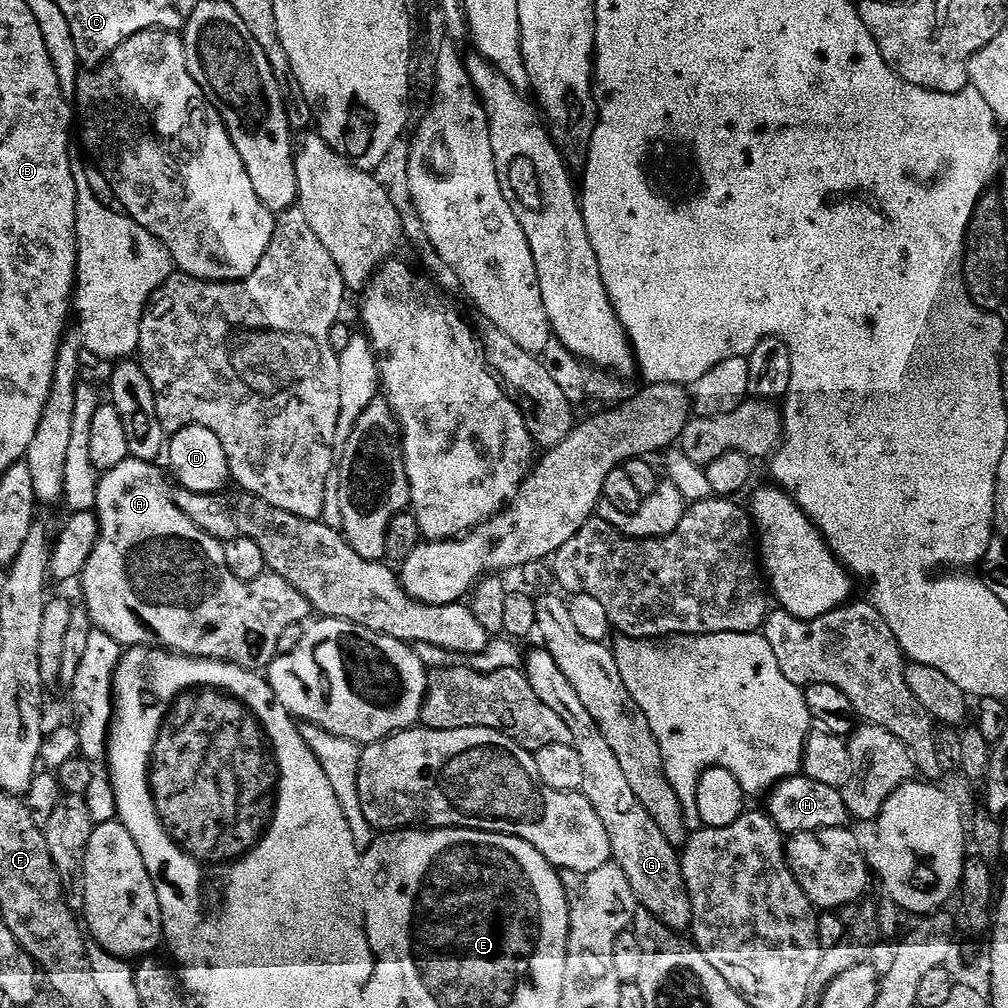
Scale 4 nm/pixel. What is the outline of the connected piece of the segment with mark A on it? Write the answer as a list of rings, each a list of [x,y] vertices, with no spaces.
[[[131,458],[118,462],[118,466],[107,469],[96,481],[96,521],[100,523],[100,532],[96,535],[96,542],[88,561],[84,564],[82,581],[84,580],[83,607],[88,611],[93,629],[104,631],[121,646],[151,646],[162,648],[169,652],[179,652],[182,656],[199,656],[201,660],[226,660],[230,664],[237,664],[249,670],[264,670],[276,659],[278,653],[278,638],[286,626],[303,625],[309,619],[310,609],[308,600],[294,586],[290,586],[280,576],[265,574],[257,580],[239,580],[224,564],[224,550],[221,541],[210,534],[206,534],[172,500],[172,492],[164,481],[162,473],[156,469],[157,465],[151,460],[133,460]]]

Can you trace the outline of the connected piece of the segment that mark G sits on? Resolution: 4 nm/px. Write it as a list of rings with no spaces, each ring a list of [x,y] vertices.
[[[540,646],[529,656],[527,653],[522,671],[528,677],[534,694],[538,694],[540,701],[550,706],[550,710],[554,710],[554,714],[558,714],[558,718],[562,718],[568,727],[570,743],[576,749],[577,760],[581,763],[580,788],[602,820],[602,826],[606,826],[612,860],[626,876],[626,882],[631,886],[639,907],[658,917],[668,928],[687,929],[692,922],[692,911],[680,873],[677,849],[662,834],[654,818],[650,818],[647,810],[640,805],[634,790],[630,790],[630,782],[626,782],[626,774],[622,774],[622,766],[618,766],[614,750],[610,750],[594,718],[590,718],[586,706],[582,706],[582,698],[578,698],[574,686],[570,686],[570,678],[558,670],[558,662],[554,662],[551,654]]]

